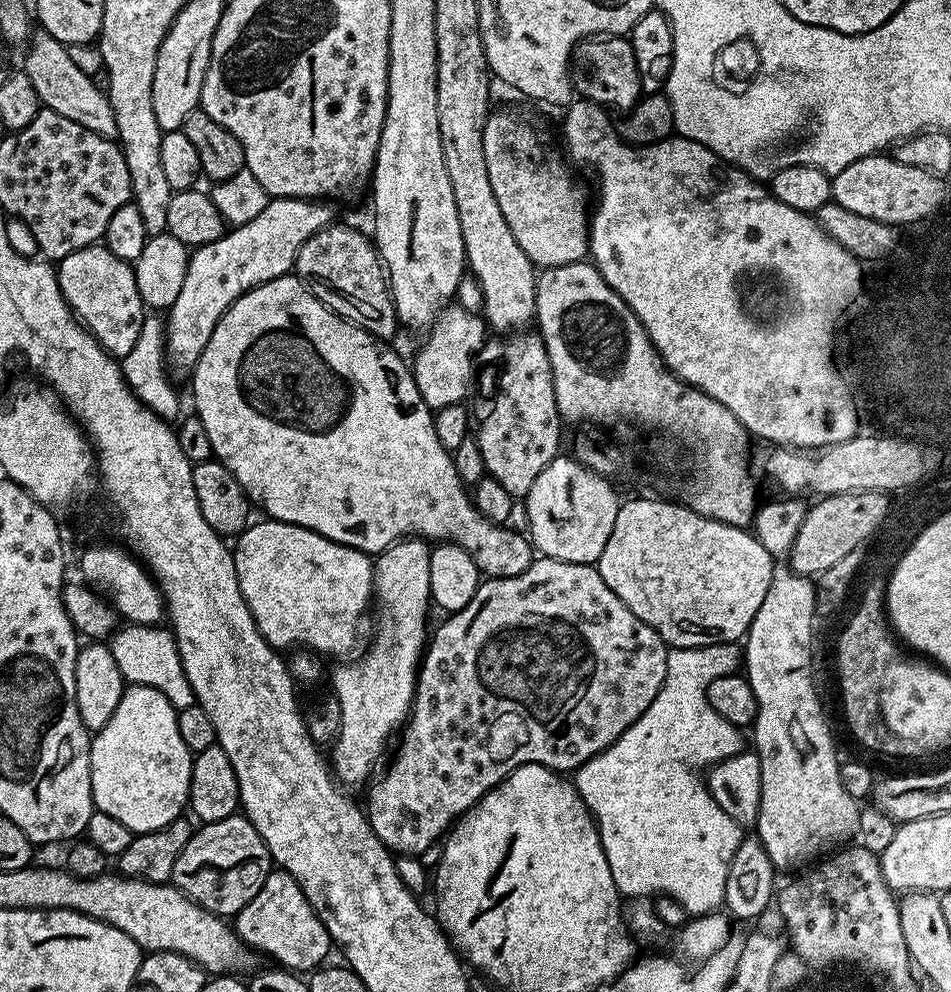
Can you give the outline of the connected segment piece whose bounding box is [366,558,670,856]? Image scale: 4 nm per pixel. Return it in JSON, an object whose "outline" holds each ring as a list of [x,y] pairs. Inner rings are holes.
{"outline":[[[547,558],[533,559],[529,568],[517,576],[485,579],[478,586],[474,598],[470,598],[469,604],[444,618],[440,629],[434,632],[427,641],[426,651],[420,662],[416,695],[412,697],[412,710],[402,728],[404,737],[400,740],[400,749],[397,750],[392,765],[385,770],[384,776],[377,775],[367,785],[366,815],[370,826],[389,852],[401,856],[424,854],[436,839],[439,841],[469,808],[473,808],[491,788],[501,784],[515,768],[524,764],[541,764],[547,768],[555,768],[561,774],[568,774],[591,756],[606,750],[647,710],[650,702],[654,702],[658,690],[664,685],[666,658],[670,651],[669,645],[661,640],[659,634],[650,625],[643,624],[620,601],[618,594],[614,594],[614,590],[606,586],[596,564],[568,564],[565,560]]]}

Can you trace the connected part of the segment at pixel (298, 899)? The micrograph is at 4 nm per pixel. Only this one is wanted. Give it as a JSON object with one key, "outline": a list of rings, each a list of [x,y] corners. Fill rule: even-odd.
{"outline":[[[274,870],[268,875],[262,890],[258,890],[258,894],[254,894],[254,898],[250,898],[250,902],[246,902],[246,906],[242,906],[242,910],[236,913],[234,927],[237,936],[249,949],[257,948],[258,951],[265,952],[270,959],[280,963],[277,965],[281,969],[291,970],[296,974],[308,974],[319,969],[327,961],[324,959],[327,958],[328,951],[333,951],[334,948],[331,934],[320,921],[320,915],[316,913],[304,891],[300,889],[300,881],[283,870]]]}

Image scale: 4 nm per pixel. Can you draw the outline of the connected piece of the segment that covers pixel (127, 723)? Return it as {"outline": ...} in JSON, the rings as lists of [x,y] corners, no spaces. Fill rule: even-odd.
{"outline":[[[133,684],[131,686],[125,687],[124,693],[122,694],[122,698],[118,702],[118,710],[114,710],[114,718],[110,718],[110,722],[106,722],[106,726],[102,726],[102,730],[100,732],[98,732],[98,733],[95,733],[95,735],[93,735],[91,737],[91,740],[90,740],[90,782],[92,783],[92,803],[94,805],[95,811],[97,811],[97,812],[105,812],[106,814],[110,814],[110,818],[118,818],[118,822],[122,822],[122,826],[126,826],[134,834],[139,834],[141,832],[153,832],[154,830],[158,830],[159,828],[165,828],[165,826],[168,825],[171,820],[179,820],[179,819],[181,819],[181,816],[182,816],[183,812],[180,812],[180,811],[182,811],[182,810],[185,811],[185,808],[186,808],[186,805],[187,805],[187,802],[188,802],[188,793],[187,793],[187,791],[180,790],[180,793],[178,793],[177,796],[172,796],[172,797],[168,797],[166,793],[160,792],[160,791],[163,790],[163,788],[168,788],[168,787],[171,786],[171,784],[178,783],[179,780],[180,780],[180,776],[181,776],[180,783],[181,783],[181,781],[187,782],[187,780],[189,780],[189,778],[192,777],[192,762],[193,762],[194,756],[193,756],[193,753],[189,752],[189,750],[186,747],[186,745],[182,742],[182,734],[180,734],[178,732],[178,722],[176,721],[176,713],[177,713],[177,711],[178,710],[175,708],[175,706],[173,706],[173,704],[170,703],[169,700],[166,698],[166,694],[162,694],[156,688],[151,688],[150,686],[142,686],[141,684]],[[131,728],[137,728],[137,730],[140,731],[140,732],[149,732],[149,734],[152,735],[152,737],[150,737],[149,740],[148,740],[148,744],[149,744],[148,752],[149,752],[150,755],[152,755],[152,757],[150,757],[148,761],[140,760],[140,761],[137,762],[137,764],[136,764],[136,776],[140,780],[145,780],[145,782],[148,783],[149,786],[152,787],[154,791],[160,792],[160,793],[152,792],[152,793],[149,794],[148,797],[145,798],[145,800],[127,800],[126,797],[120,796],[128,788],[128,780],[127,780],[126,777],[124,777],[124,732],[130,731]]]}

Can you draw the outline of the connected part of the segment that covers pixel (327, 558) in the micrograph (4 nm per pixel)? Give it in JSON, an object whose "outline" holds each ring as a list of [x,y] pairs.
{"outline":[[[260,518],[257,524],[256,521],[249,523],[235,537],[234,559],[242,598],[262,638],[266,638],[271,648],[285,650],[288,647],[291,649],[293,646],[303,646],[325,657],[347,657],[344,656],[348,652],[344,639],[356,632],[356,603],[370,592],[369,553],[334,542],[309,528],[287,524],[281,520]]]}

